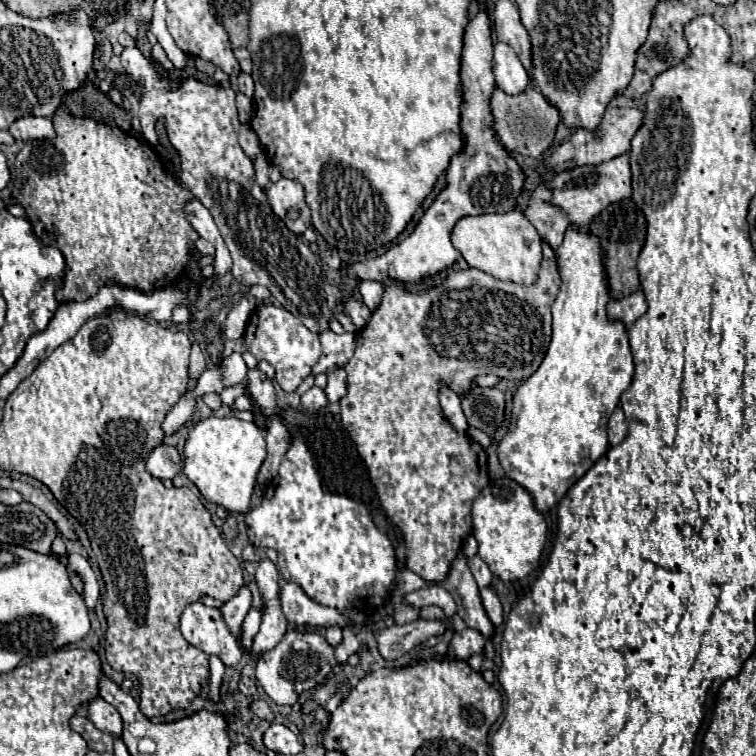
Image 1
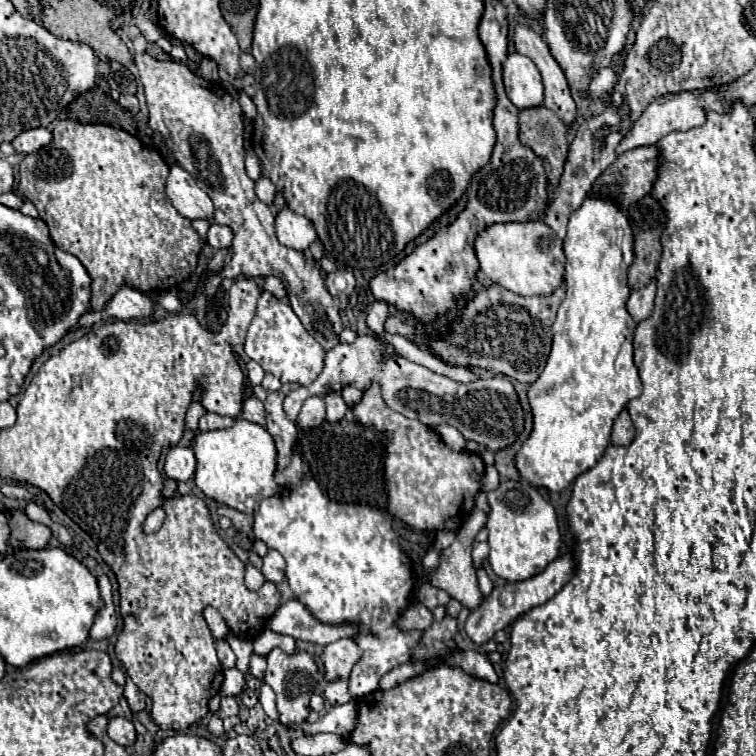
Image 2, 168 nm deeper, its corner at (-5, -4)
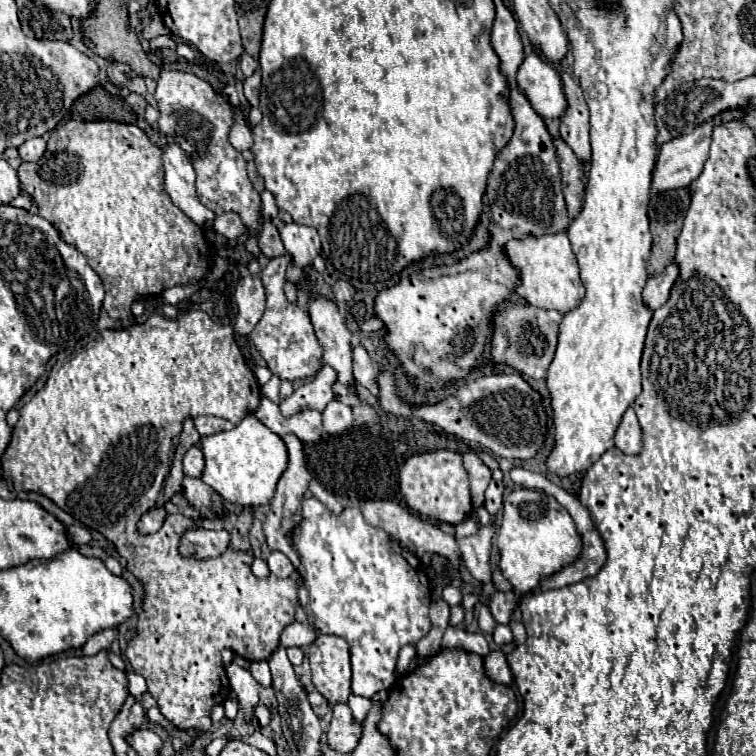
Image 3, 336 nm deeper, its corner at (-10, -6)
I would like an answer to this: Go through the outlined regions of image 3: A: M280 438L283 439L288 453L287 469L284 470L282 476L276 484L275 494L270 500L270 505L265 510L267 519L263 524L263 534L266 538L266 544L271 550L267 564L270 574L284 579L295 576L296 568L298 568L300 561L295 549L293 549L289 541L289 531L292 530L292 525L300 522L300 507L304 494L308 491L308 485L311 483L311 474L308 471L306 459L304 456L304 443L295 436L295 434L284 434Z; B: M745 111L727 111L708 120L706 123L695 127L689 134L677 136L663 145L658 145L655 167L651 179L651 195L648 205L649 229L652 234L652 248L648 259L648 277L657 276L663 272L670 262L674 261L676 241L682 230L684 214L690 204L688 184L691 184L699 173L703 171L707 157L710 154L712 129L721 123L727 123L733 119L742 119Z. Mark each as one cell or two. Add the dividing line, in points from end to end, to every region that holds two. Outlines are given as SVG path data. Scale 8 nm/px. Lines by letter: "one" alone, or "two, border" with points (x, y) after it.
A: two, border (272, 551), (280, 551), (295, 568)
B: two, border (687, 187), (669, 189), (651, 193)

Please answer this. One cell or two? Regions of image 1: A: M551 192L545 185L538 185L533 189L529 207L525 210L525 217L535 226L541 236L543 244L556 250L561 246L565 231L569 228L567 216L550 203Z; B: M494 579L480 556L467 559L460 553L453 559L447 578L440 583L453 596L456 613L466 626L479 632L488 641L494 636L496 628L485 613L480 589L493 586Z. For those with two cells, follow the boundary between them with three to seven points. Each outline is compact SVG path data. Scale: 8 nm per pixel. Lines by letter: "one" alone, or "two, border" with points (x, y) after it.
A: one
B: two, border (468, 559), (467, 564), (470, 574), (480, 588)

